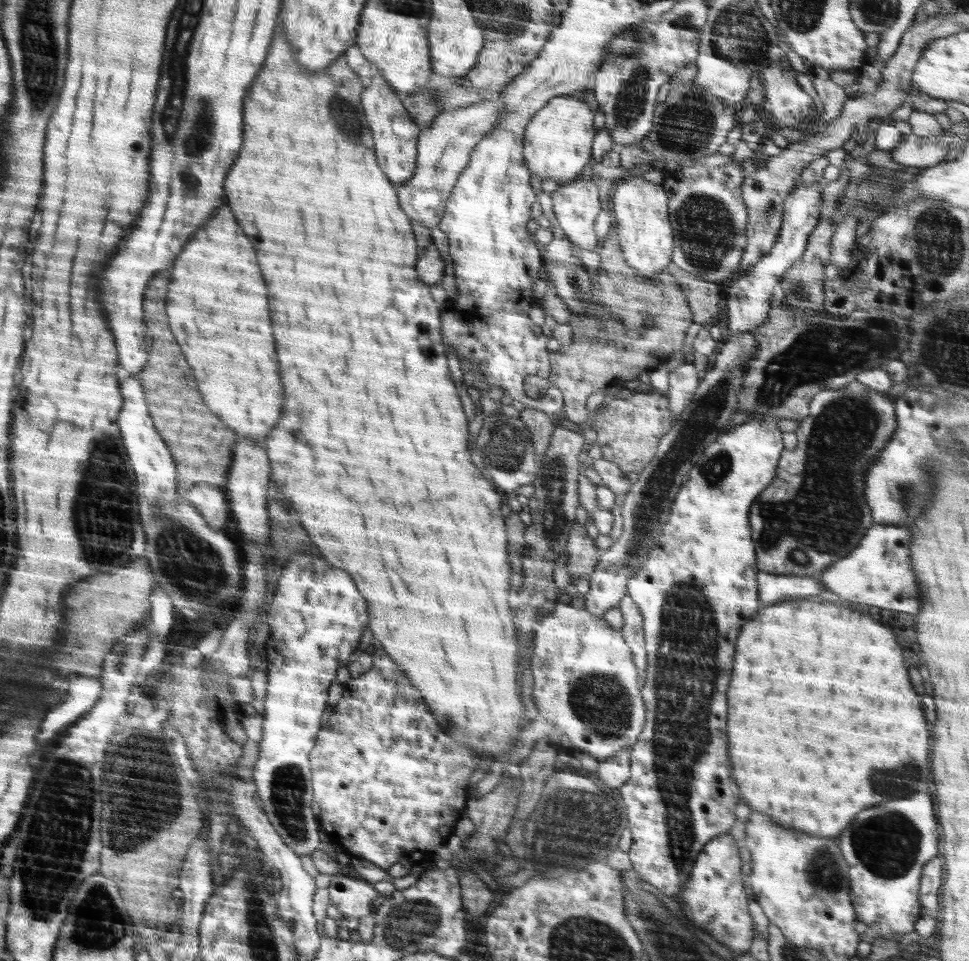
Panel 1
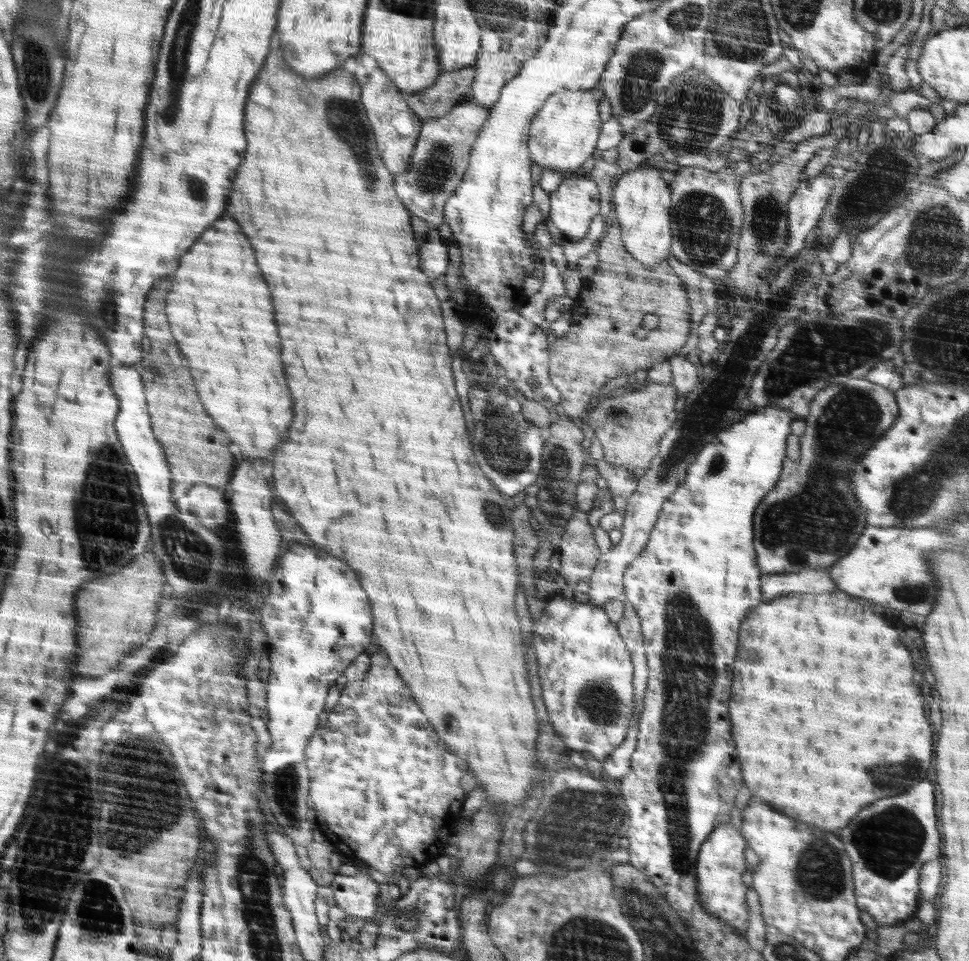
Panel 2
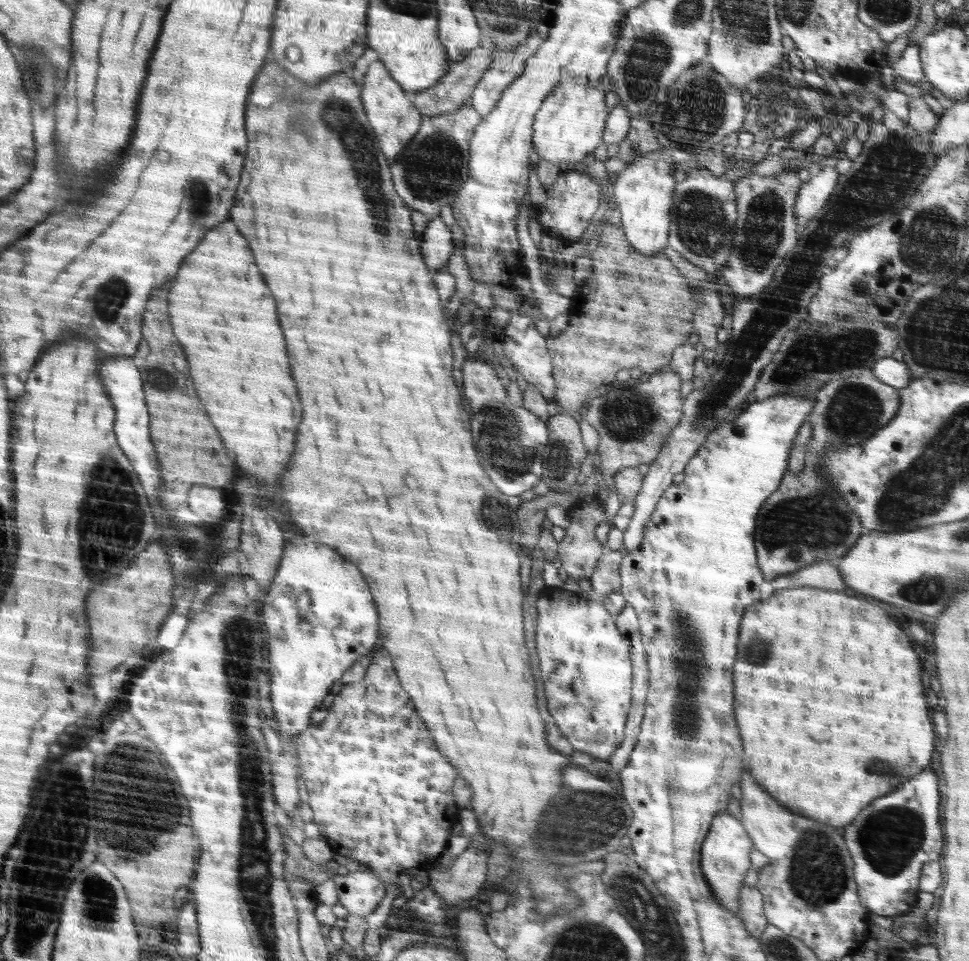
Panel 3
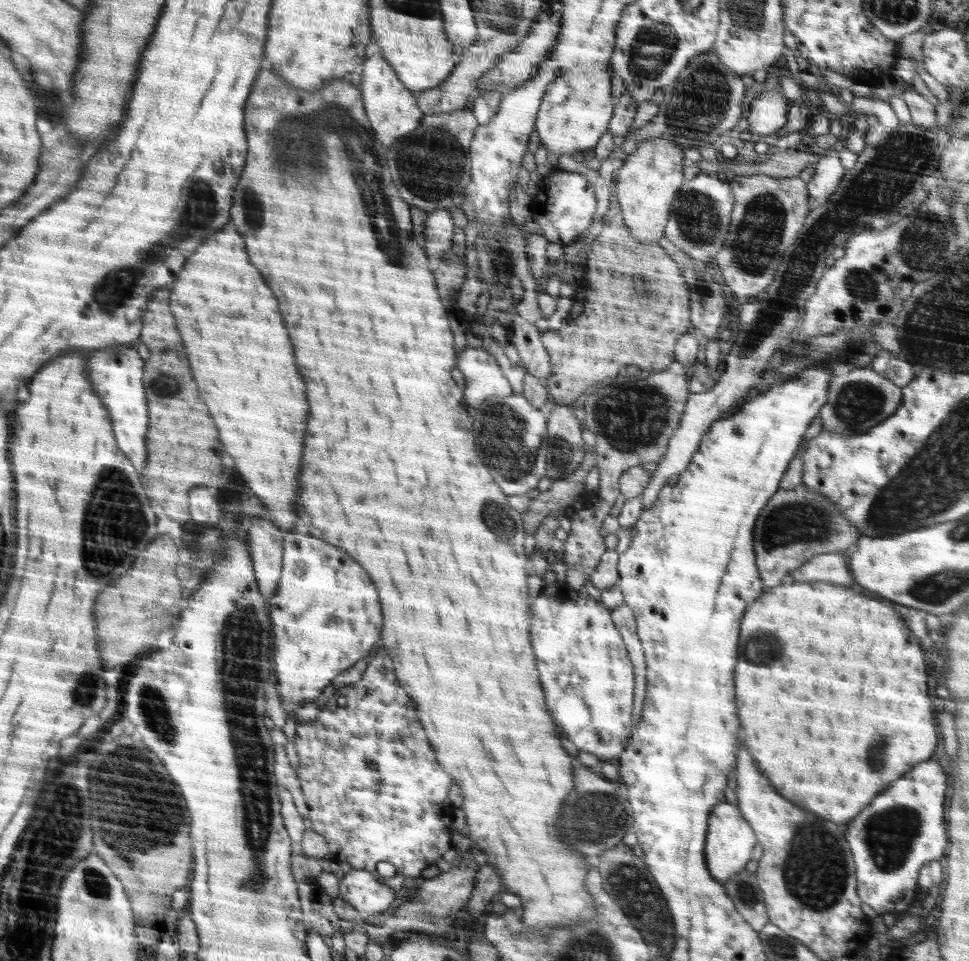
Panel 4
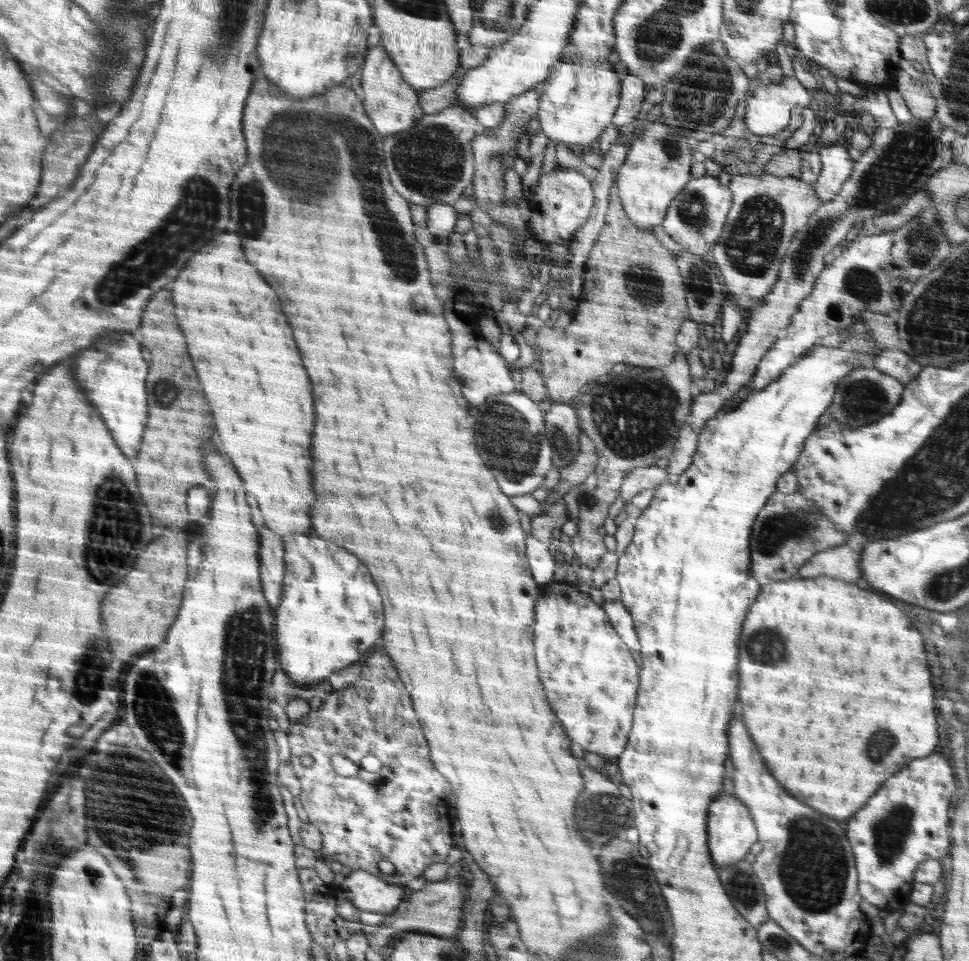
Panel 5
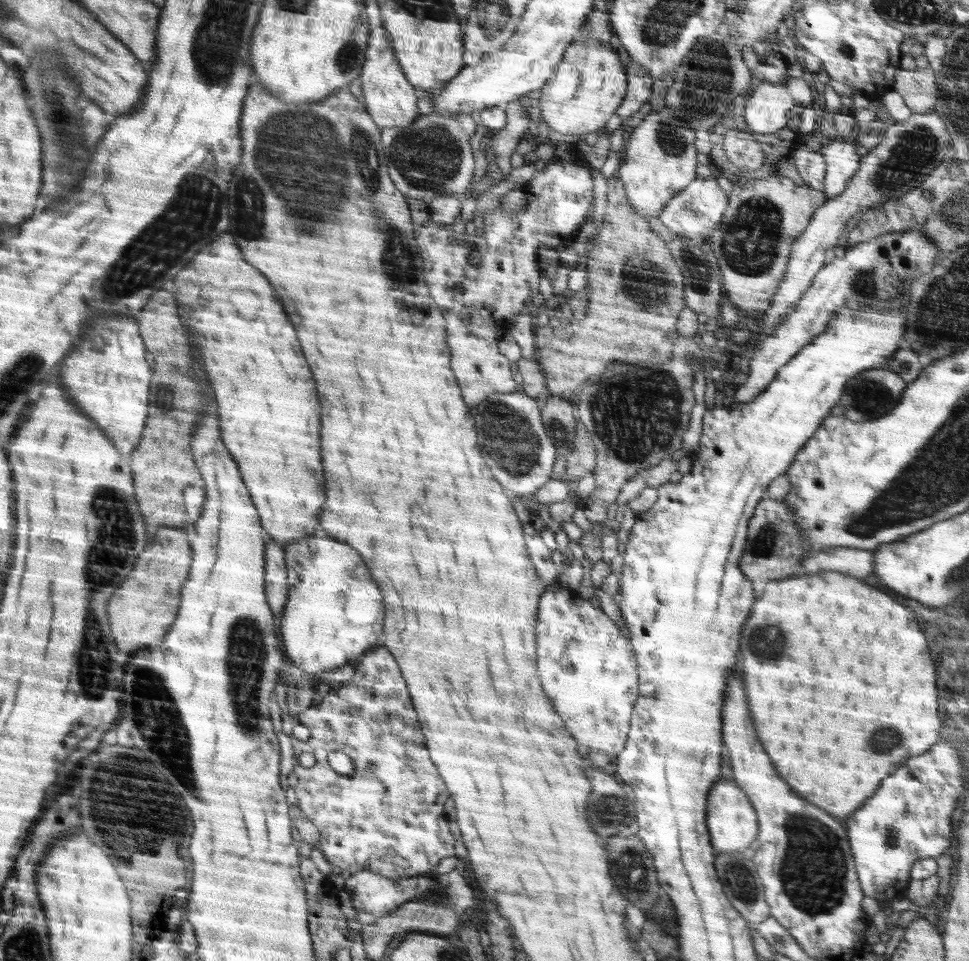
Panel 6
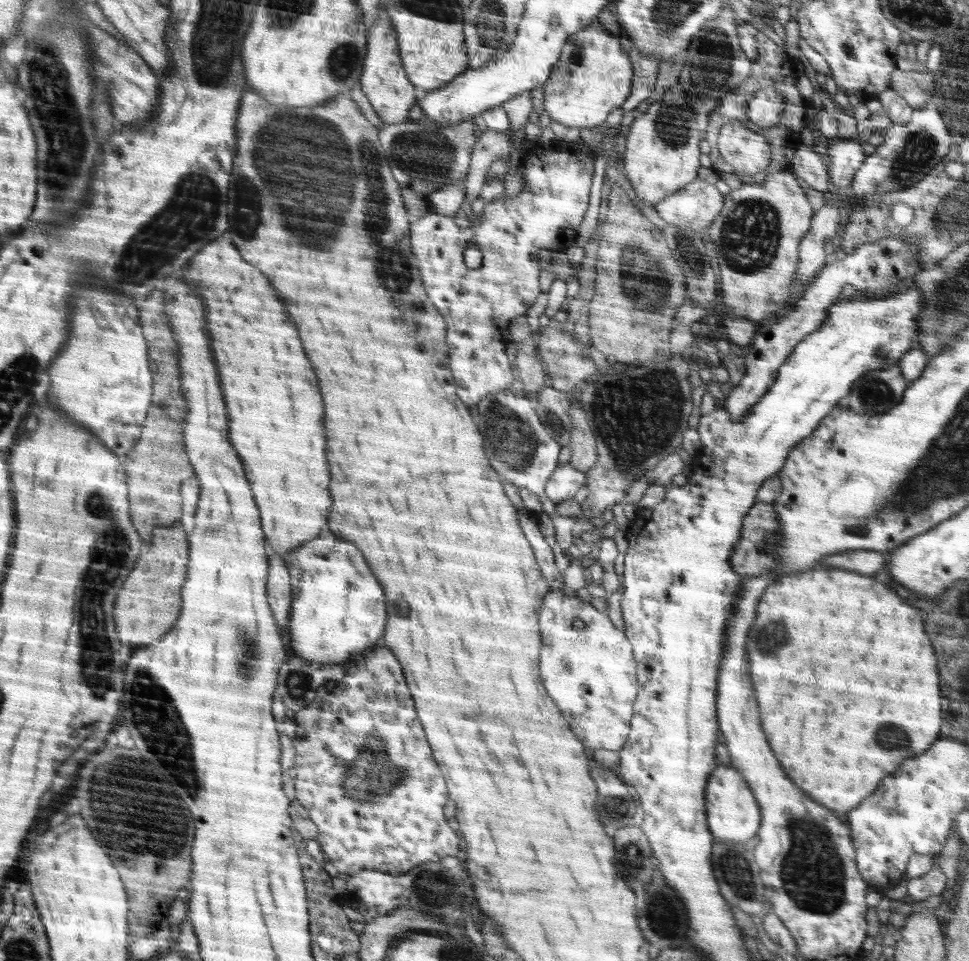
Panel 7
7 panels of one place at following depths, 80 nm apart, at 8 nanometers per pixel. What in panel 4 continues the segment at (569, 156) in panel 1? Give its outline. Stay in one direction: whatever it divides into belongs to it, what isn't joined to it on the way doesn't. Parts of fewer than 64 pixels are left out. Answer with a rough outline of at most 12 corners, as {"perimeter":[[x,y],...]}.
{"perimeter":[[608,72],[556,74],[535,122],[547,152],[595,148],[615,109]]}

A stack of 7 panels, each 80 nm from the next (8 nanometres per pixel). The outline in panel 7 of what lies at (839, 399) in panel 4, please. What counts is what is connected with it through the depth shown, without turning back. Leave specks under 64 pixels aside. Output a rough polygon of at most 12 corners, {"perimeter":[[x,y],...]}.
{"perimeter":[[897,364],[851,385],[848,409],[872,417],[902,400]]}

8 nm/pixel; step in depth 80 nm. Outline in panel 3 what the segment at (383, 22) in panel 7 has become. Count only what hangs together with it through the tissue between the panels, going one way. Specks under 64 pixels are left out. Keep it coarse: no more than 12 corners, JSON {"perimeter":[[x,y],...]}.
{"perimeter":[[378,58],[362,85],[369,123],[394,162],[424,116]]}

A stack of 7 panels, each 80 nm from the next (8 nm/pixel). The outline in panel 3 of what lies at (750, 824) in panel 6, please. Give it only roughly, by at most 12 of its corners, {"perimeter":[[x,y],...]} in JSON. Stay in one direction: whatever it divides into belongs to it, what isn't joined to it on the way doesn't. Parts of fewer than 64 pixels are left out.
{"perimeter":[[727,810],[701,852],[714,895],[738,916],[755,842]]}

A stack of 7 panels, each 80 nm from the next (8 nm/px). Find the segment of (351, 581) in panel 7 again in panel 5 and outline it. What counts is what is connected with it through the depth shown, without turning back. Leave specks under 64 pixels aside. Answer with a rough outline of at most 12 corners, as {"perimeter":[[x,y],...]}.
{"perimeter":[[284,537],[281,667],[318,685],[382,636],[346,548]]}

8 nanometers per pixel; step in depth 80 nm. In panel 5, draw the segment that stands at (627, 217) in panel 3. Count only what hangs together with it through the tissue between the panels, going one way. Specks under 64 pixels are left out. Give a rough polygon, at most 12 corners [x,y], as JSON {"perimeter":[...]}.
{"perimeter":[[646,122],[613,177],[637,228],[665,222],[692,150]]}

